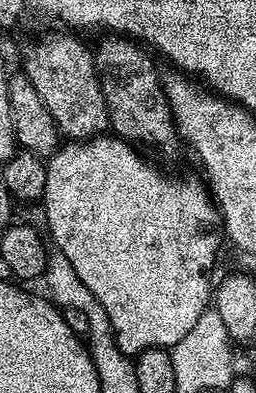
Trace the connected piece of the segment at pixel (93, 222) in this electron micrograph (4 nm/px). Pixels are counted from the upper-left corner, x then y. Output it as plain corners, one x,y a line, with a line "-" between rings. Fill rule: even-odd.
96,137
86,141
67,141
59,150
46,160
47,176
45,177
45,193
41,200
42,213
45,227
51,230
49,239
52,244
69,257
69,265
77,269
77,277
85,281
89,293
101,301
105,313
109,313
109,321
115,330
115,344
121,349
121,353
128,357
140,355
145,349
162,347
172,349
187,333
193,325
197,324
197,317
209,310
213,303
213,279
211,283
211,266
219,255
219,246
225,243
225,232
221,226
219,209
215,206
211,192
207,190
207,184
202,178
196,179
170,179
162,175
151,163
146,163
138,155
132,144
118,138

